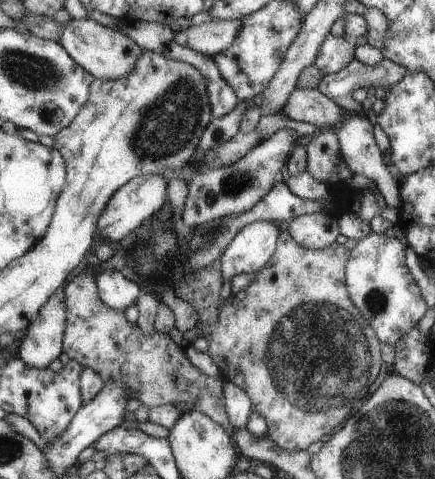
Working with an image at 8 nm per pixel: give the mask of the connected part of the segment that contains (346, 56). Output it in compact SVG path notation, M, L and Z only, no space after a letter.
M328 33L317 50L315 67L323 76L335 74L354 59L353 49L352 40L345 35L335 37Z

